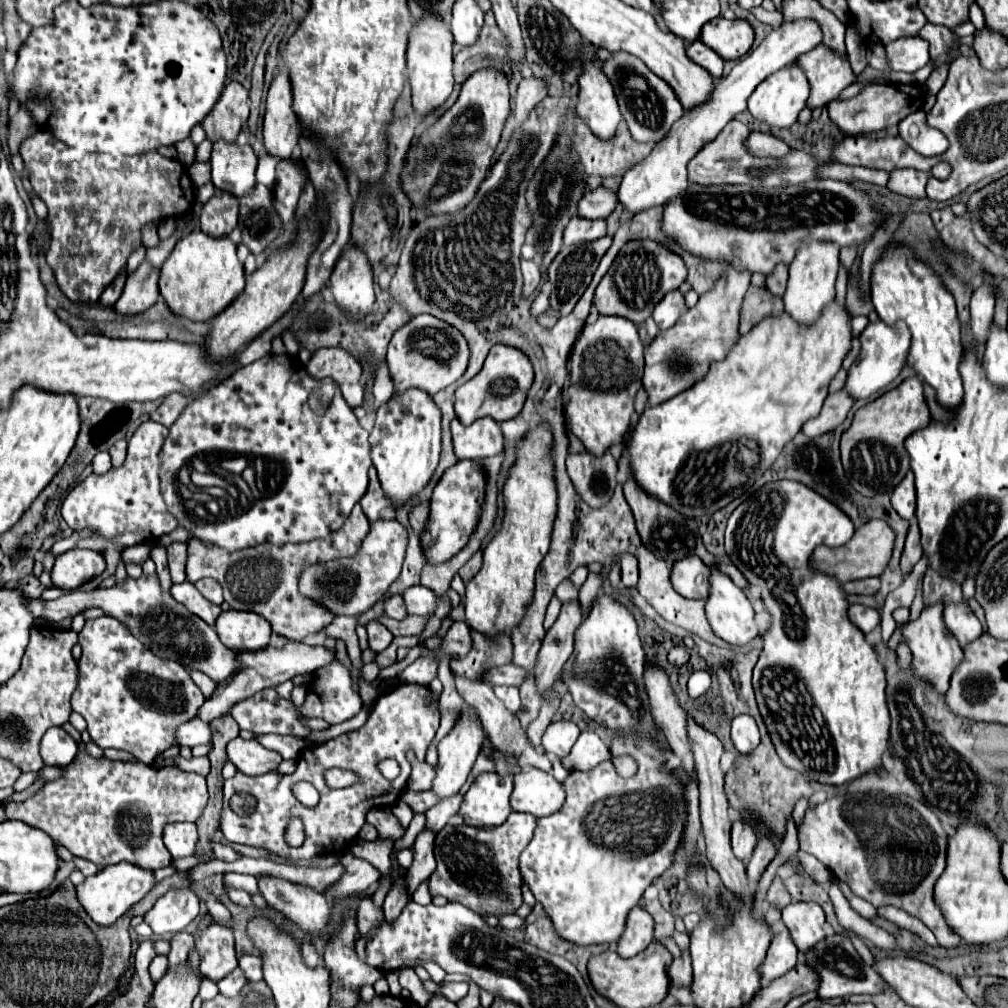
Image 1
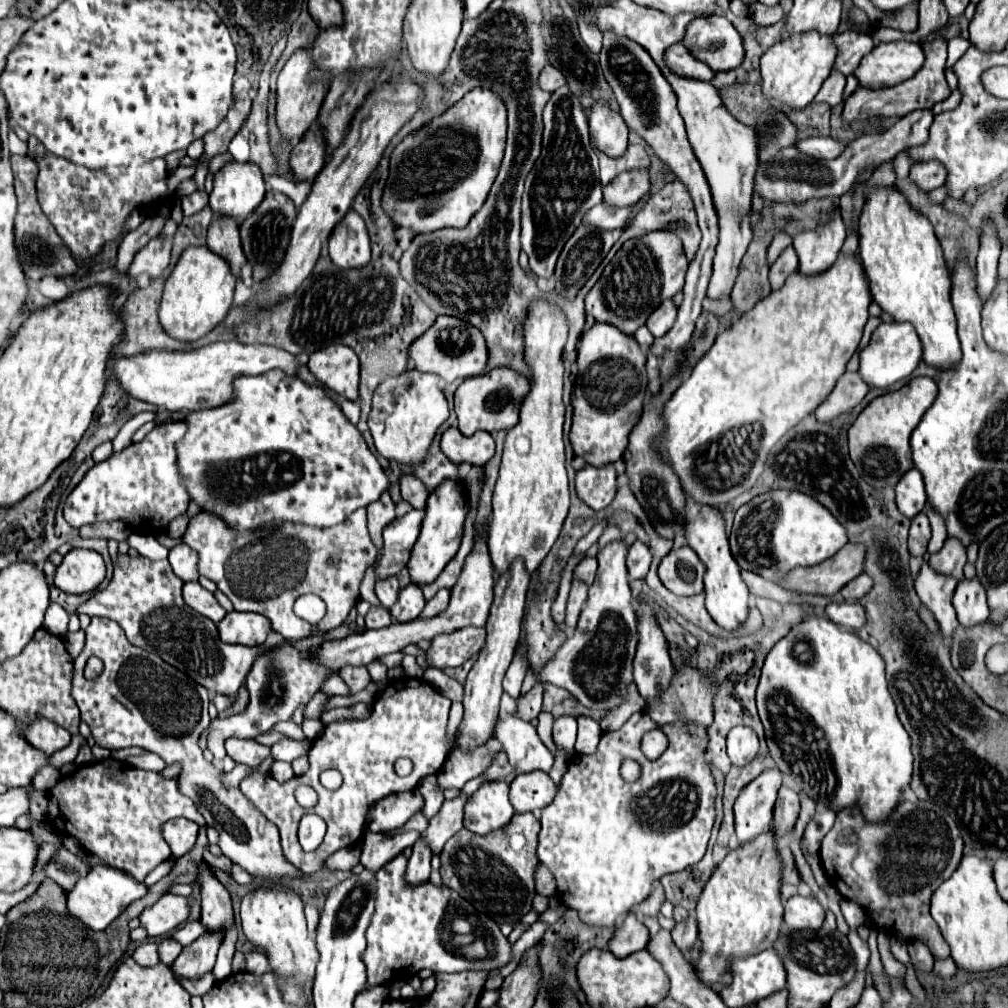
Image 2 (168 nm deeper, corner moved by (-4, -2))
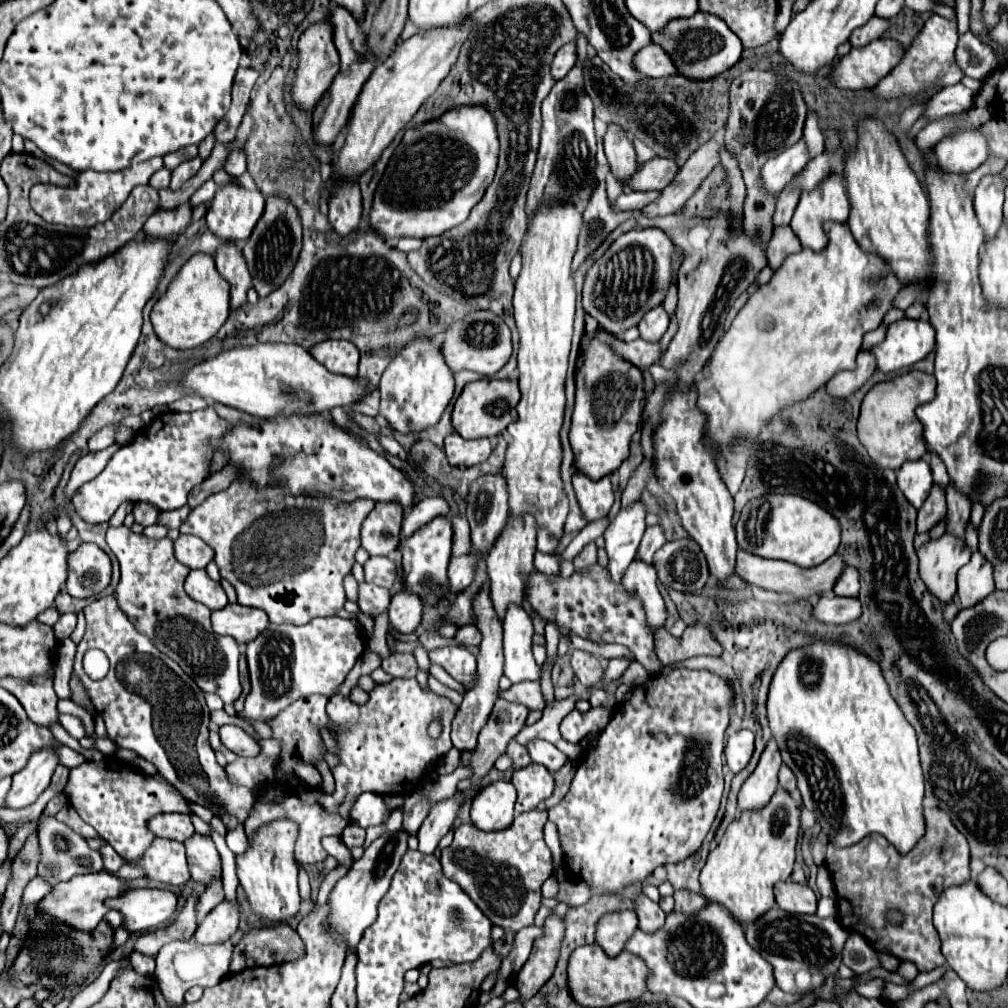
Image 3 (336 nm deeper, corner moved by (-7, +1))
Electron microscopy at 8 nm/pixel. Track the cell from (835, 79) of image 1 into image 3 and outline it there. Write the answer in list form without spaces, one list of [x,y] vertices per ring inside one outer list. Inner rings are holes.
[[[872,17],[866,25],[862,25],[862,27],[858,27],[856,31],[852,31],[852,35],[850,35],[850,45],[852,47],[866,47],[870,41],[874,41],[874,39],[880,39],[882,37],[882,33],[888,29],[888,21],[884,21],[882,17]]]

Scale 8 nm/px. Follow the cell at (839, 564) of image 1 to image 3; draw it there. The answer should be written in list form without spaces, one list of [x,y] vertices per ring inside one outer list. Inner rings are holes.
[[[738,551],[738,561],[736,561],[736,573],[750,585],[768,589],[768,591],[776,591],[776,593],[790,593],[796,599],[808,599],[810,595],[822,595],[822,593],[830,593],[838,581],[838,577],[842,575],[846,563],[842,559],[842,555],[832,555],[830,559],[826,559],[822,565],[816,565],[812,569],[804,569],[798,567],[794,563],[788,561],[770,561],[770,559],[760,559],[758,555],[746,555],[746,551]]]

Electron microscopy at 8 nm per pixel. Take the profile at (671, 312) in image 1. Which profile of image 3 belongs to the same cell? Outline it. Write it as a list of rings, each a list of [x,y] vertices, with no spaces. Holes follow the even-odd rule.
[[[658,305],[658,307],[654,307],[652,311],[648,311],[648,313],[644,315],[644,319],[638,323],[640,337],[642,337],[642,339],[662,339],[662,335],[664,335],[666,329],[668,329],[668,323],[670,323],[668,313],[664,311],[662,305]]]

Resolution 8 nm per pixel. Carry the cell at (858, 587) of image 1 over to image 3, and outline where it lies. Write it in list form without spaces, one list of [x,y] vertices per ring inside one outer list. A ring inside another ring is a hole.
[[[846,567],[840,579],[836,581],[834,593],[842,597],[858,597],[860,591],[860,573],[854,567]]]

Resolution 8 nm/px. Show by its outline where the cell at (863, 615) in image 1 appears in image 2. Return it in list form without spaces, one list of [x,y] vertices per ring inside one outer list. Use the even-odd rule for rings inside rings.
[[[831,602],[825,606],[825,614],[831,622],[835,622],[847,630],[857,630],[865,624],[865,610],[861,604]]]

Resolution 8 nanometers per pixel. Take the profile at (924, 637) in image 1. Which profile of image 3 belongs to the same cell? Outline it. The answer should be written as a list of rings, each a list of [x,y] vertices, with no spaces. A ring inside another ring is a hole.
[[[944,533],[938,541],[930,541],[918,549],[920,579],[930,595],[942,603],[952,603],[956,595],[956,573],[970,561],[970,549],[956,543],[954,535]]]

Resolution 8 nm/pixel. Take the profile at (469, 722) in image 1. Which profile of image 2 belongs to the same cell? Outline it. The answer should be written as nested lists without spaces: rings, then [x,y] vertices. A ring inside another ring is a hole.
[[[517,558],[505,574],[497,576],[495,582],[495,596],[493,596],[493,606],[489,612],[489,622],[485,624],[487,630],[487,640],[485,646],[479,652],[477,662],[473,664],[467,680],[465,680],[465,696],[463,696],[463,706],[465,706],[465,716],[459,726],[459,748],[469,750],[475,744],[485,744],[493,736],[493,722],[497,720],[497,706],[503,694],[501,680],[513,660],[515,646],[519,642],[519,630],[521,630],[521,620],[525,614],[525,596],[529,590],[531,574],[525,570],[525,562]]]

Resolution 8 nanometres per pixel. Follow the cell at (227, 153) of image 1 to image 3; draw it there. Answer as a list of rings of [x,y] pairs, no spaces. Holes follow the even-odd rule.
[[[230,181],[222,185],[206,211],[208,227],[224,241],[244,243],[252,227],[264,211],[264,195],[260,189],[248,189]]]

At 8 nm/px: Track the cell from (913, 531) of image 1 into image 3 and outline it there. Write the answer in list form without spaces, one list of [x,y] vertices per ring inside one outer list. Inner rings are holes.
[[[932,487],[928,499],[924,501],[924,505],[918,511],[918,521],[916,521],[916,531],[918,533],[926,533],[930,531],[934,525],[938,525],[946,515],[946,499],[940,487]]]

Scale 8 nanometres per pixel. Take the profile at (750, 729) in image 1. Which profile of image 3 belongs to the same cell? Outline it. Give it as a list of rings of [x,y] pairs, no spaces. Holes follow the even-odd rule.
[[[748,729],[734,733],[728,739],[728,747],[726,747],[726,759],[732,773],[740,773],[748,765],[752,753],[754,753],[754,733]]]

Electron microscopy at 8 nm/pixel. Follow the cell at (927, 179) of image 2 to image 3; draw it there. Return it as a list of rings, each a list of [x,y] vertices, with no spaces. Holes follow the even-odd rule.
[[[960,135],[960,139],[942,139],[934,147],[936,167],[944,173],[968,173],[986,161],[988,147],[980,135]]]

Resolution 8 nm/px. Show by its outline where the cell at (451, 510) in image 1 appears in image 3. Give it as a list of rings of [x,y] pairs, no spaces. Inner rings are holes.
[[[440,515],[432,519],[428,525],[420,527],[412,537],[400,541],[400,553],[402,553],[402,571],[404,571],[404,585],[406,589],[418,593],[424,601],[434,603],[438,597],[446,595],[448,591],[448,561],[450,561],[450,549],[452,549],[452,523],[448,517]]]

